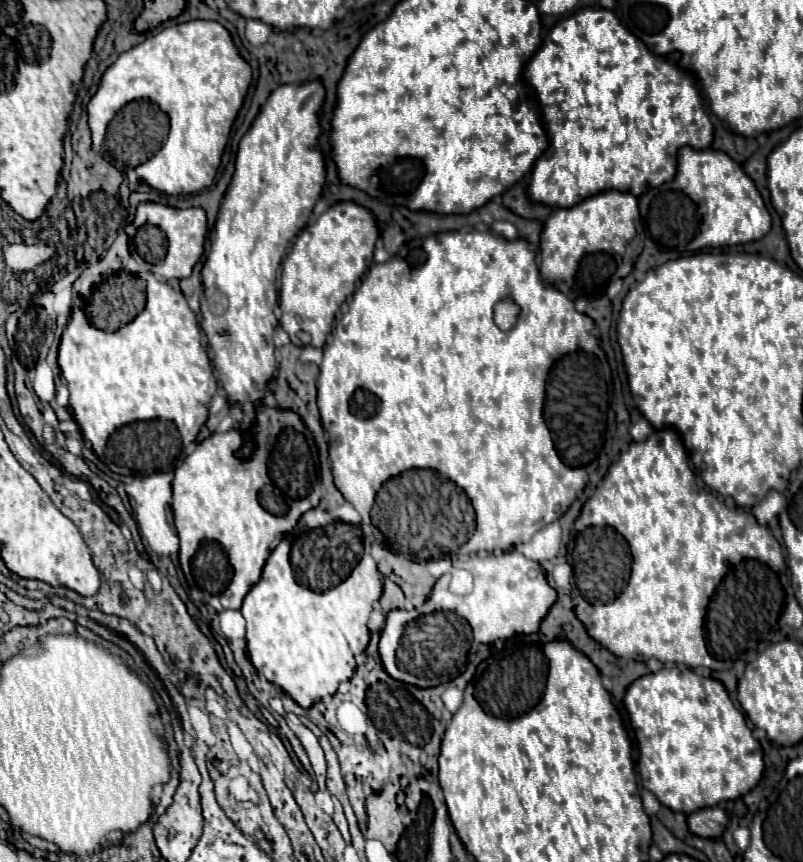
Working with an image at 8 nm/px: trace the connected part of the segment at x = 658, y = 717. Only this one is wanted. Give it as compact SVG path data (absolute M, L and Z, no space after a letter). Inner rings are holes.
M663 668L655 674L637 678L627 688L623 702L639 744L641 784L671 810L691 814L705 806L717 806L721 800L735 800L753 790L761 780L765 768L761 744L753 738L745 716L733 706L719 680L703 678L689 668Z

